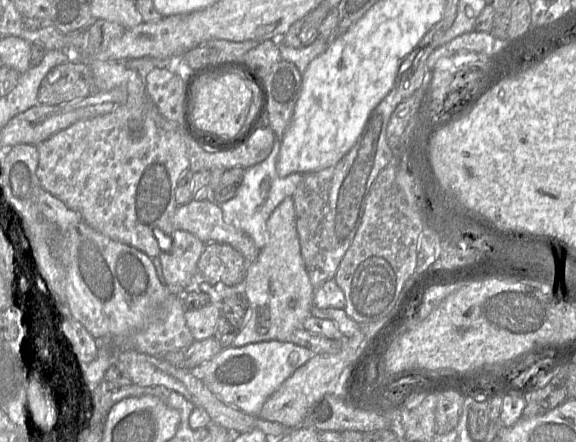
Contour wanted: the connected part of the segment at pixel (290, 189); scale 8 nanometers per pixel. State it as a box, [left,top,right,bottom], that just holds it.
[220,137,303,250]

